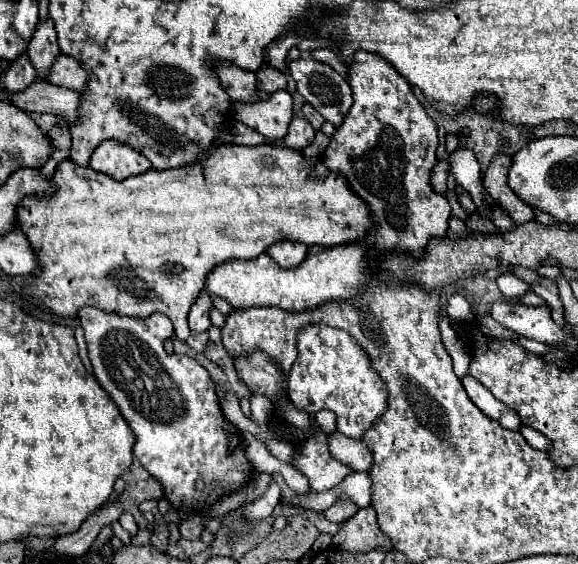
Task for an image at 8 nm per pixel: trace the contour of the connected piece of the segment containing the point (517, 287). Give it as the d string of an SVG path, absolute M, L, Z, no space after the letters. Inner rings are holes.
M510 272L500 274L500 276L496 278L496 284L498 284L500 292L502 292L504 296L508 296L508 298L518 298L518 296L522 296L522 294L528 290L528 284L522 282L522 280L518 280L518 278L516 278L514 274L510 274Z

